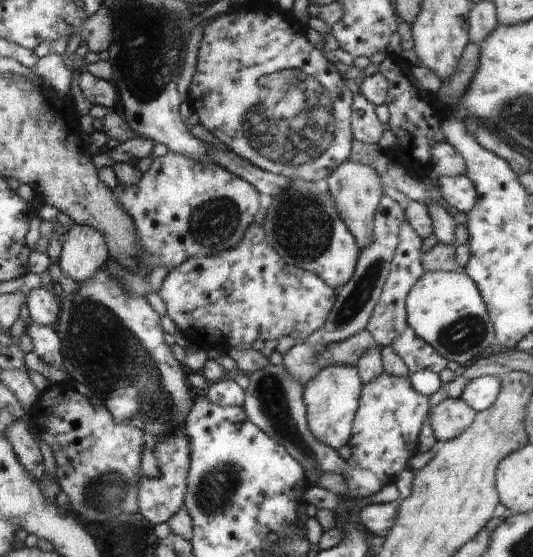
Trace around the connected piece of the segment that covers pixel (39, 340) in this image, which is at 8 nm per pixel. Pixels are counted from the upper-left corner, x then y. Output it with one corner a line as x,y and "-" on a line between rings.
33,321
26,325
25,332
32,338
32,350
44,362
55,368
62,367
61,342
53,326
44,326

